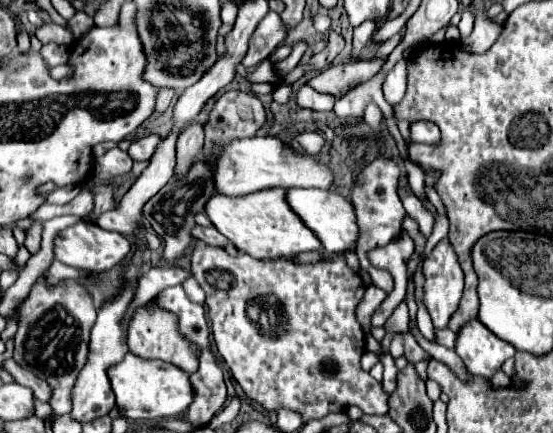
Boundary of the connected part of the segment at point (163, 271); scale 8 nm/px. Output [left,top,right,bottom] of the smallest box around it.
[123,266,193,332]

